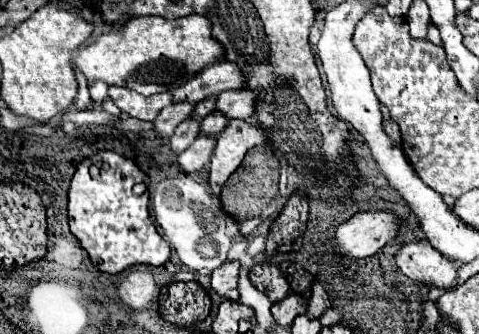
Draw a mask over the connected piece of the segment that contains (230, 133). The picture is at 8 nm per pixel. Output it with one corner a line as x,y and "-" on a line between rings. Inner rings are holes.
232,120
222,130
222,134
218,136
218,144
216,144
212,166
210,166
210,186
214,194
220,194
222,184
240,166
246,152
252,146
264,144
264,140
266,140
266,134
256,122

